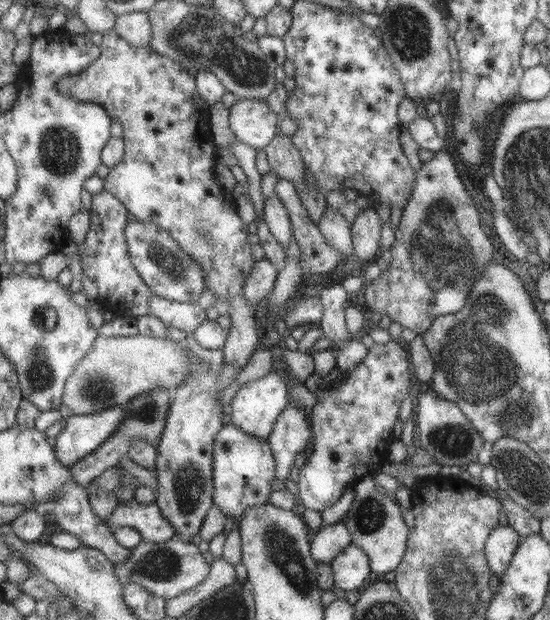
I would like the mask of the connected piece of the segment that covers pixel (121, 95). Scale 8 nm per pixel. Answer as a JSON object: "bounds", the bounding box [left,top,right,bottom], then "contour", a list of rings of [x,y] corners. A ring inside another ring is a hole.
{"bounds":[59,29,262,369],"contour":[[[117,29],[105,32],[105,36],[101,58],[88,66],[85,72],[61,80],[59,91],[69,99],[105,106],[109,115],[122,123],[127,152],[124,162],[110,171],[106,179],[106,189],[116,194],[138,221],[155,223],[170,232],[183,250],[204,268],[207,288],[215,292],[218,298],[227,298],[230,301],[232,329],[223,349],[224,360],[229,365],[243,369],[249,364],[253,354],[261,349],[262,342],[257,330],[257,306],[246,297],[248,278],[252,276],[258,260],[253,255],[253,244],[249,240],[249,224],[241,218],[232,191],[217,180],[218,165],[221,164],[223,152],[215,144],[209,110],[195,102],[198,78],[191,76],[187,65],[161,54],[152,46],[133,46]]]}

